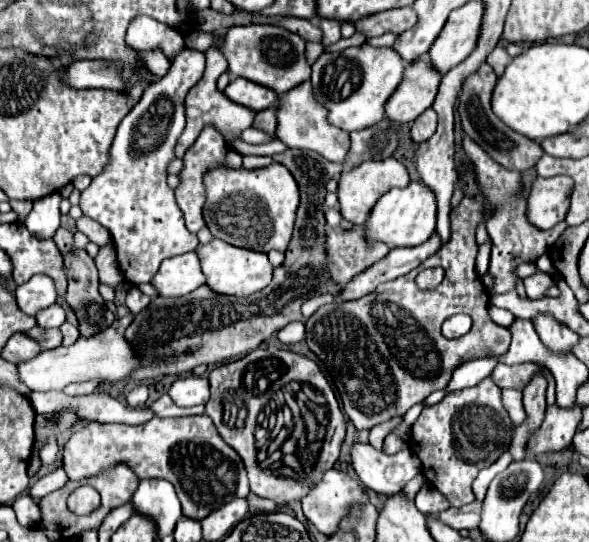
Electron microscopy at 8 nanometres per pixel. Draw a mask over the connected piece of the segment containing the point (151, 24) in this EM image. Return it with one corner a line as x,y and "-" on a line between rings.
152,17
132,19
124,41
126,41
126,45
132,45
134,49
140,49
140,51
160,47
168,59
176,57
176,53
182,47
182,39
180,39
178,31
170,29
168,25
164,25

